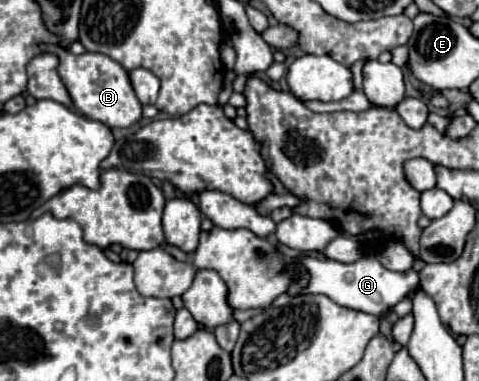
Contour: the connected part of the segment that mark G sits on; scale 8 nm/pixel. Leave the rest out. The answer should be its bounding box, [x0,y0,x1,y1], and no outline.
[299,256,419,316]

